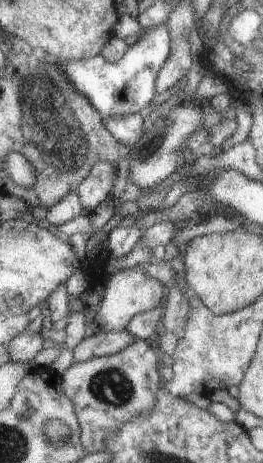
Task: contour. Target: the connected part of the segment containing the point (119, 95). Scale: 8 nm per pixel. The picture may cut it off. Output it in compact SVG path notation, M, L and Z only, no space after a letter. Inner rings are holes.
M164 23L142 30L140 37L130 45L120 60L106 62L99 54L82 60L59 60L46 53L46 60L56 62L69 77L72 88L100 113L102 118L123 118L135 113L145 113L155 104L155 80L169 52L169 36Z

